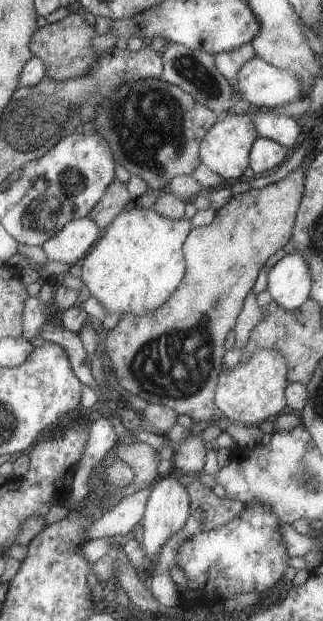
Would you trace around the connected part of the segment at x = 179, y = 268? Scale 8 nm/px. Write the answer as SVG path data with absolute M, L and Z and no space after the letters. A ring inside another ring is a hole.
M151 208L122 211L83 259L81 278L87 295L96 297L108 315L154 312L167 303L185 277L182 245L192 229L190 219L172 220Z

